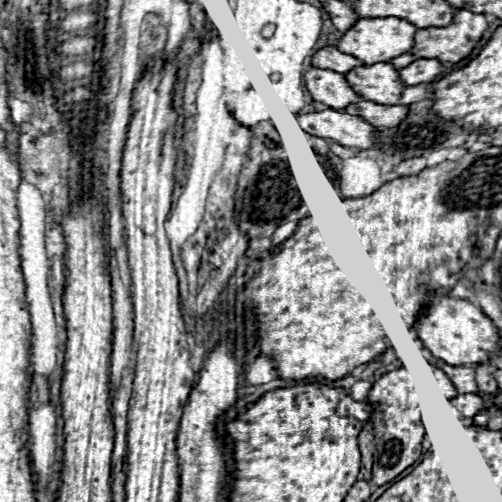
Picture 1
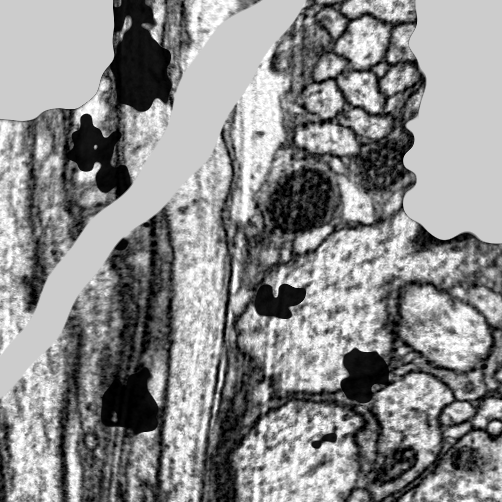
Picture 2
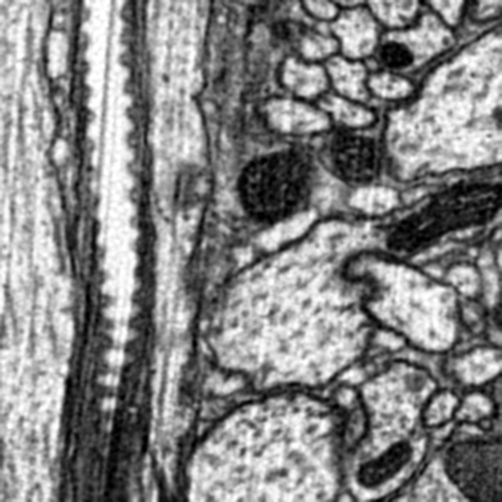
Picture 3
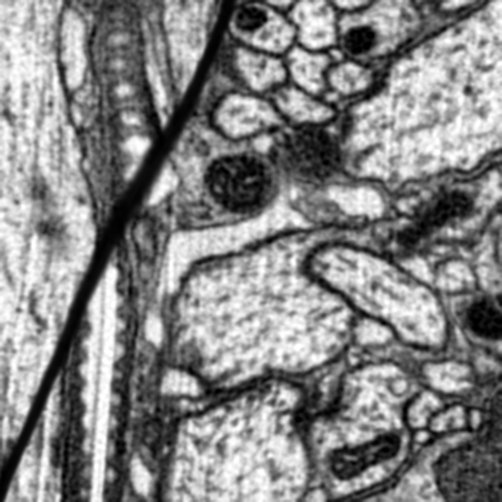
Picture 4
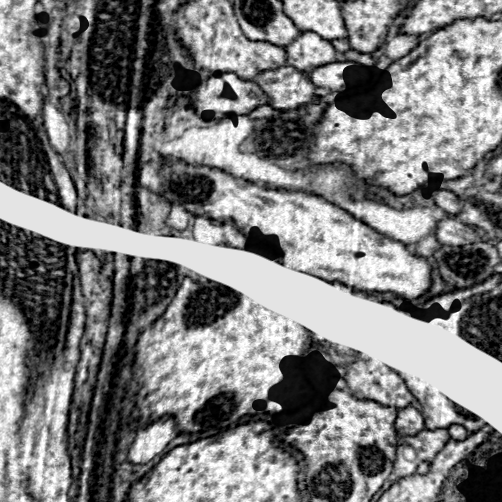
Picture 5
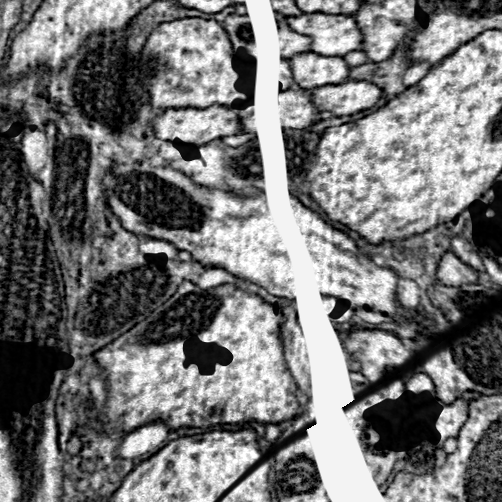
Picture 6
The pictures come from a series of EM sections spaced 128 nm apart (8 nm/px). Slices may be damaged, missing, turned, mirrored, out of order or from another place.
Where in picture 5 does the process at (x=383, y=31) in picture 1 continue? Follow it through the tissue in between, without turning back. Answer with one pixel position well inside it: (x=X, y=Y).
(x=312, y=12)

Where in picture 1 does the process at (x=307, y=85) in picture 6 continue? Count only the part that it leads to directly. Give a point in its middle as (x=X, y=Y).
(x=377, y=83)

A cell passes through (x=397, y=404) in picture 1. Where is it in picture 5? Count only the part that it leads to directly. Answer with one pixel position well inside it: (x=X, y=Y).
(x=357, y=438)

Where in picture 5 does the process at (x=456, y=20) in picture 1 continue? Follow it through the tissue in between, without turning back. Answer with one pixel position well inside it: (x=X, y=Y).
(x=367, y=16)

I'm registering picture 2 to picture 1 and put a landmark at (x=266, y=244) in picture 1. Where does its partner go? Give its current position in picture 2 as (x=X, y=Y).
(x=303, y=246)

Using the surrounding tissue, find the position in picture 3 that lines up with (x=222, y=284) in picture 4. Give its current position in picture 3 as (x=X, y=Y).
(x=242, y=295)

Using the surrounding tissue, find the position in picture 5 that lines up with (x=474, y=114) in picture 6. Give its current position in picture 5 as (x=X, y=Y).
(x=448, y=96)

